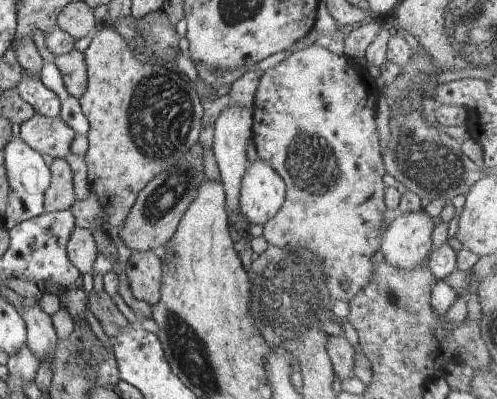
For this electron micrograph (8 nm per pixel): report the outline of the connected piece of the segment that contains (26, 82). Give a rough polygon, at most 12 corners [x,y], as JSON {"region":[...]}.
{"region":[[27,75],[17,86],[19,95],[36,114],[60,115],[60,99],[37,77]]}

